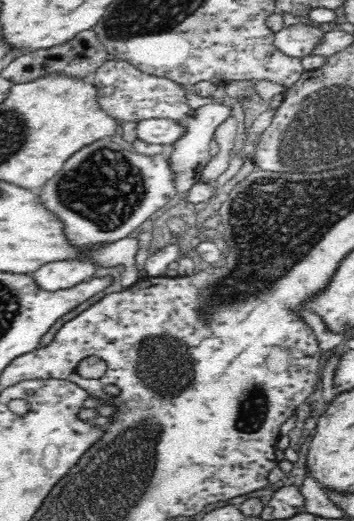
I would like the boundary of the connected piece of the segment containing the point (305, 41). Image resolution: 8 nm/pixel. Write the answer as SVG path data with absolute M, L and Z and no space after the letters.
M298 23L282 27L275 32L274 45L284 55L301 60L314 55L324 35L325 32L321 27Z

